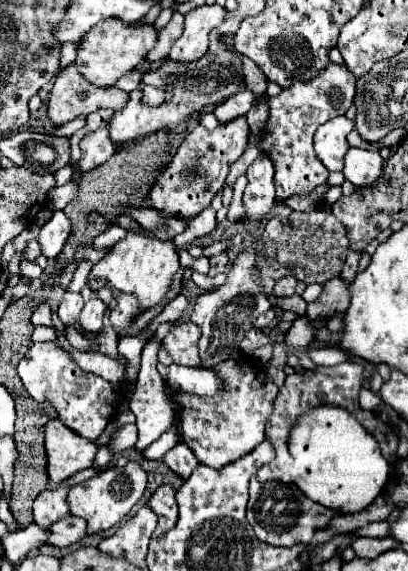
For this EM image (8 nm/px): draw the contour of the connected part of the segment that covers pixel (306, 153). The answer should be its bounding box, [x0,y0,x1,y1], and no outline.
[262,63,356,201]

